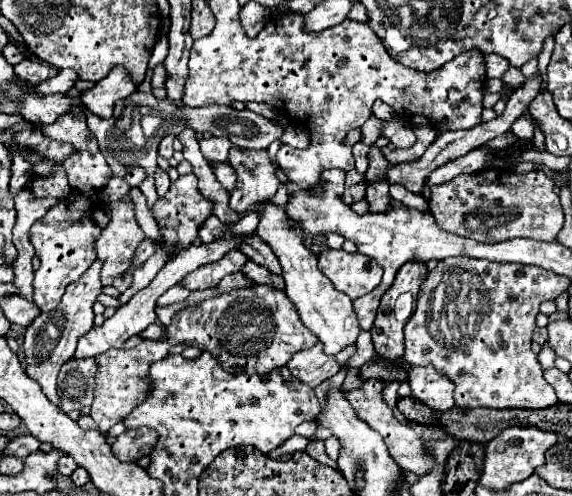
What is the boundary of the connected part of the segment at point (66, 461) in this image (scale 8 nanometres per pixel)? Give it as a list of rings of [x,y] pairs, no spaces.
[[[61,455],[61,457],[59,457],[59,461],[57,461],[57,469],[59,469],[59,473],[61,473],[61,475],[67,475],[67,477],[69,477],[69,475],[73,473],[73,469],[75,469],[75,467],[77,467],[77,463],[73,461],[73,457],[71,457],[71,455]]]

